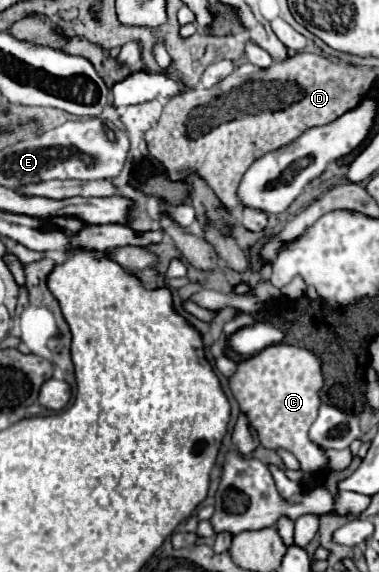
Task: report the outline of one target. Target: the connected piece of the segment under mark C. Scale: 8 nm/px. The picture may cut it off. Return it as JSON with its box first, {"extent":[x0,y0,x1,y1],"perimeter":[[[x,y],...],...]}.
{"extent":[228,345,326,484],"perimeter":[[[268,345],[258,355],[238,363],[238,369],[228,377],[228,385],[240,405],[240,411],[248,417],[250,425],[256,429],[262,447],[266,449],[286,449],[298,461],[302,471],[292,471],[295,481],[300,484],[311,482],[326,471],[326,455],[308,439],[308,429],[314,423],[320,407],[318,391],[322,389],[322,361],[312,351],[292,347],[292,345]]]}

